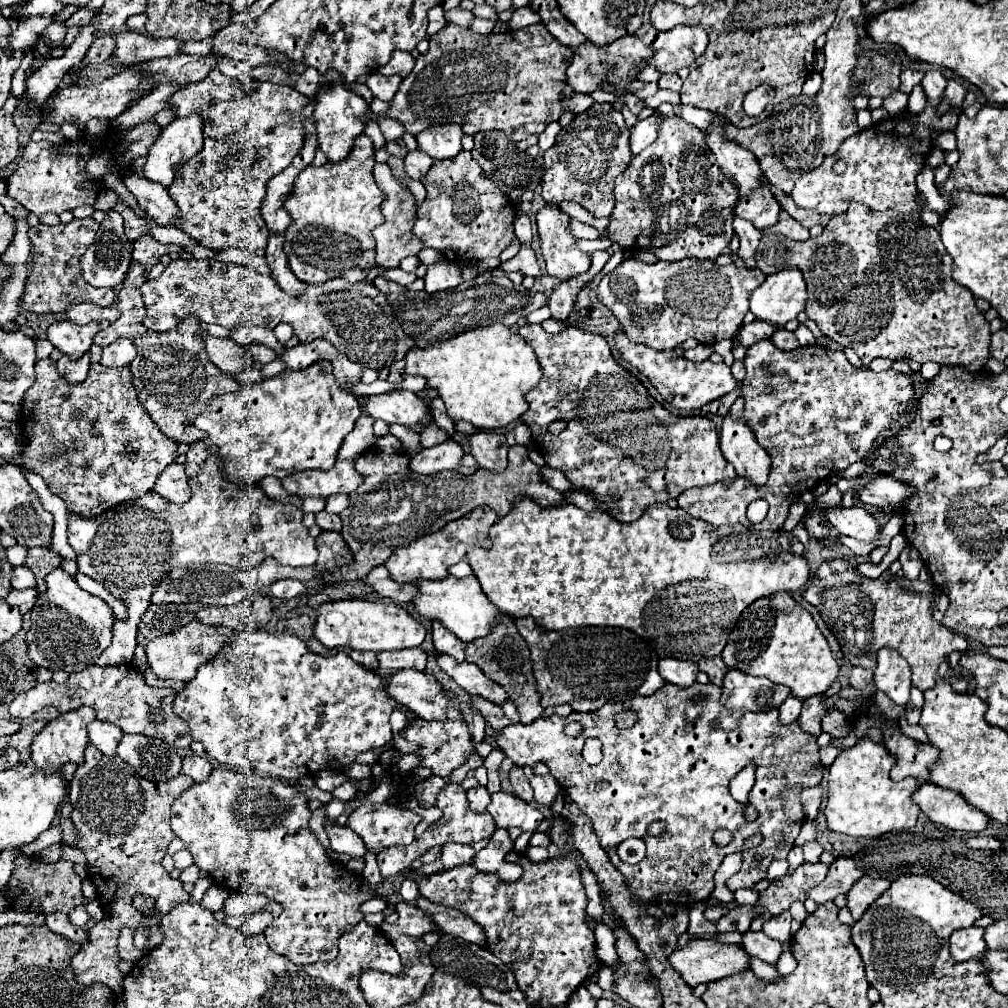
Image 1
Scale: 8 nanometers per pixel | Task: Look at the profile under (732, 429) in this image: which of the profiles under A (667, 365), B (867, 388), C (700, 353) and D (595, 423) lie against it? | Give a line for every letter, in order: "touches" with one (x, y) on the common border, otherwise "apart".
A: apart
B: touches (759, 444)
C: apart
D: touches (725, 457)

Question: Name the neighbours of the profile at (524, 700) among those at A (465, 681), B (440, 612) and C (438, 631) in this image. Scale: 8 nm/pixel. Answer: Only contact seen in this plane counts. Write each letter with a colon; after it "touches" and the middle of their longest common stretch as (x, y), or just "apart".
A: touches (488, 678)
B: touches (488, 634)
C: touches (464, 651)

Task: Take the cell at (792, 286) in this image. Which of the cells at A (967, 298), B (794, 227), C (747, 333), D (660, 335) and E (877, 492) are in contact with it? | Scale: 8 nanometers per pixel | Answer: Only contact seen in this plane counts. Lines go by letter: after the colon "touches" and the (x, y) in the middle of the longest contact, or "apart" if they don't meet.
A: touches (802, 277)
B: apart
C: touches (767, 323)
D: touches (753, 291)
E: apart

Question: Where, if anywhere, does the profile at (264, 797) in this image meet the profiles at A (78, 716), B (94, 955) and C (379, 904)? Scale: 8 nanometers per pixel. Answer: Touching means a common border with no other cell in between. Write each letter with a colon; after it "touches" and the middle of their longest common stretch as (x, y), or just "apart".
A: apart
B: touches (170, 809)
C: touches (368, 900)

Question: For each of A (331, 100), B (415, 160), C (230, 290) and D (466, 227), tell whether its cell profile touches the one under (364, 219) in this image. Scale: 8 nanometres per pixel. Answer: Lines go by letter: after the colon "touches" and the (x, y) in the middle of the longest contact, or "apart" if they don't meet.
A: touches (349, 151)
B: apart
C: touches (336, 278)
D: apart

